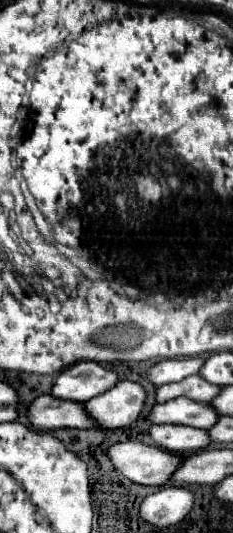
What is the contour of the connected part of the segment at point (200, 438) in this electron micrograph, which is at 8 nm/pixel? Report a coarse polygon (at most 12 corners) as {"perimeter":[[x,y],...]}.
{"perimeter":[[153,425],[149,435],[171,453],[191,453],[209,445],[207,431]]}

